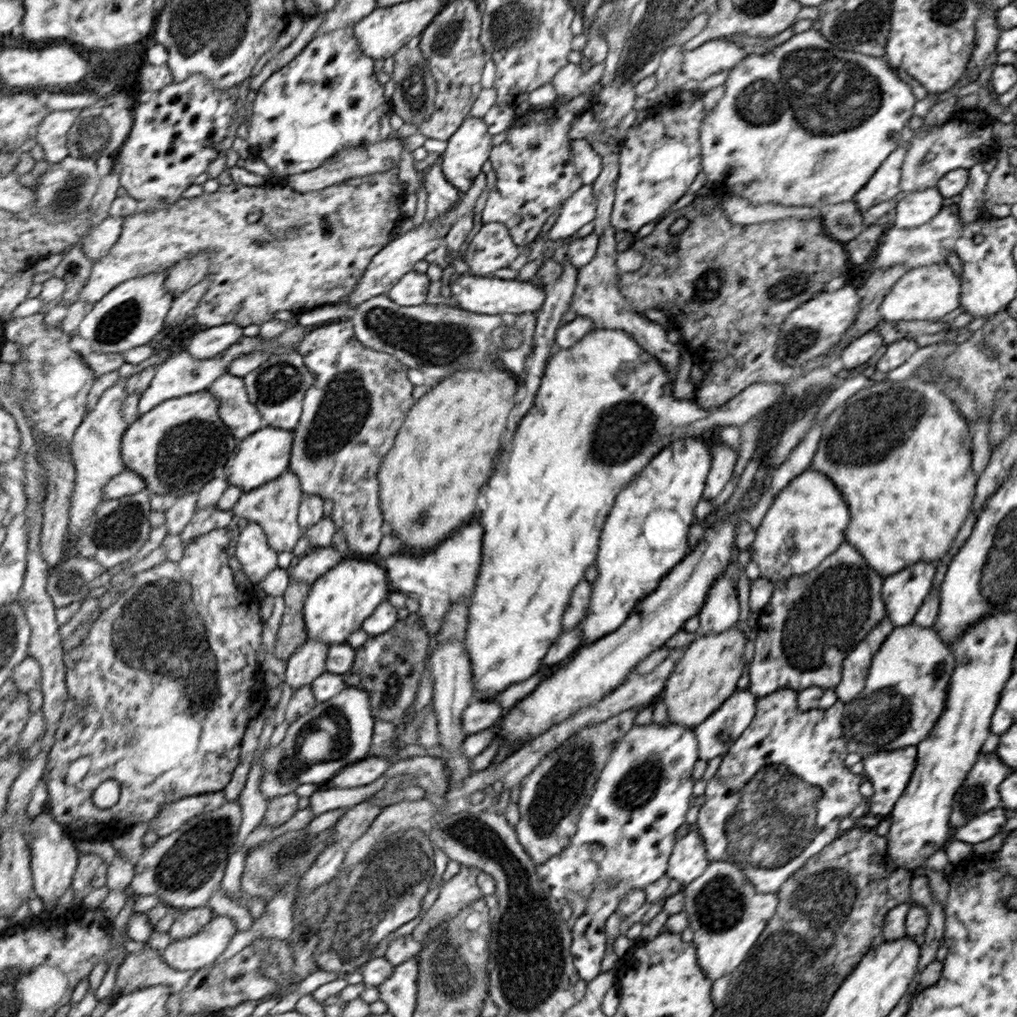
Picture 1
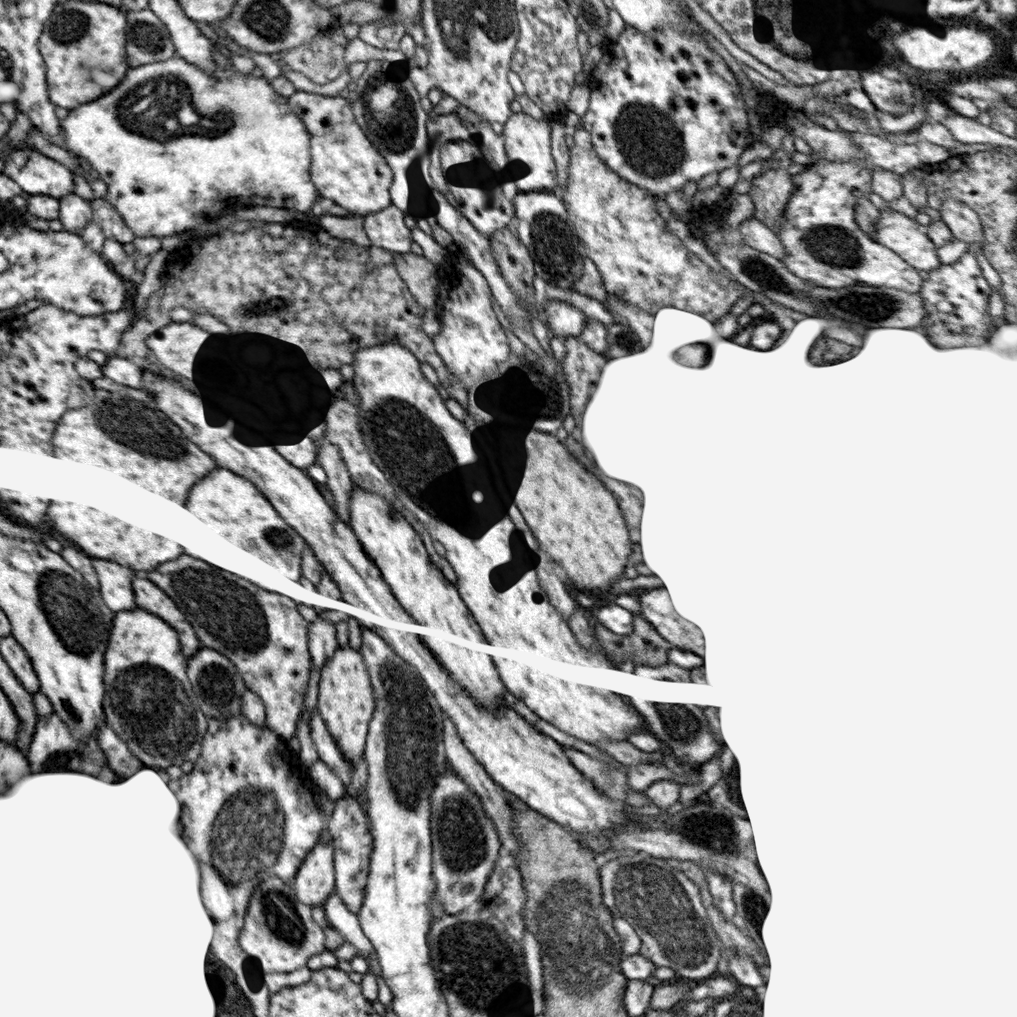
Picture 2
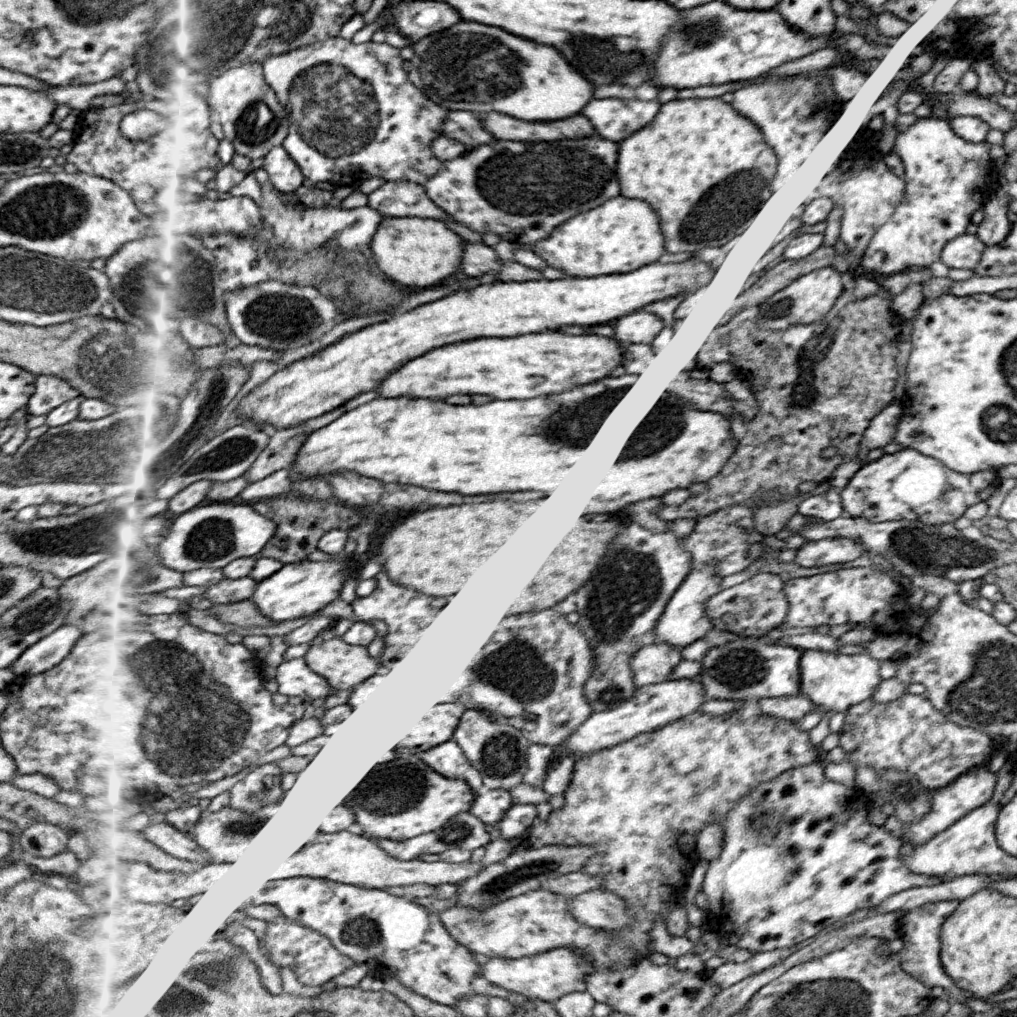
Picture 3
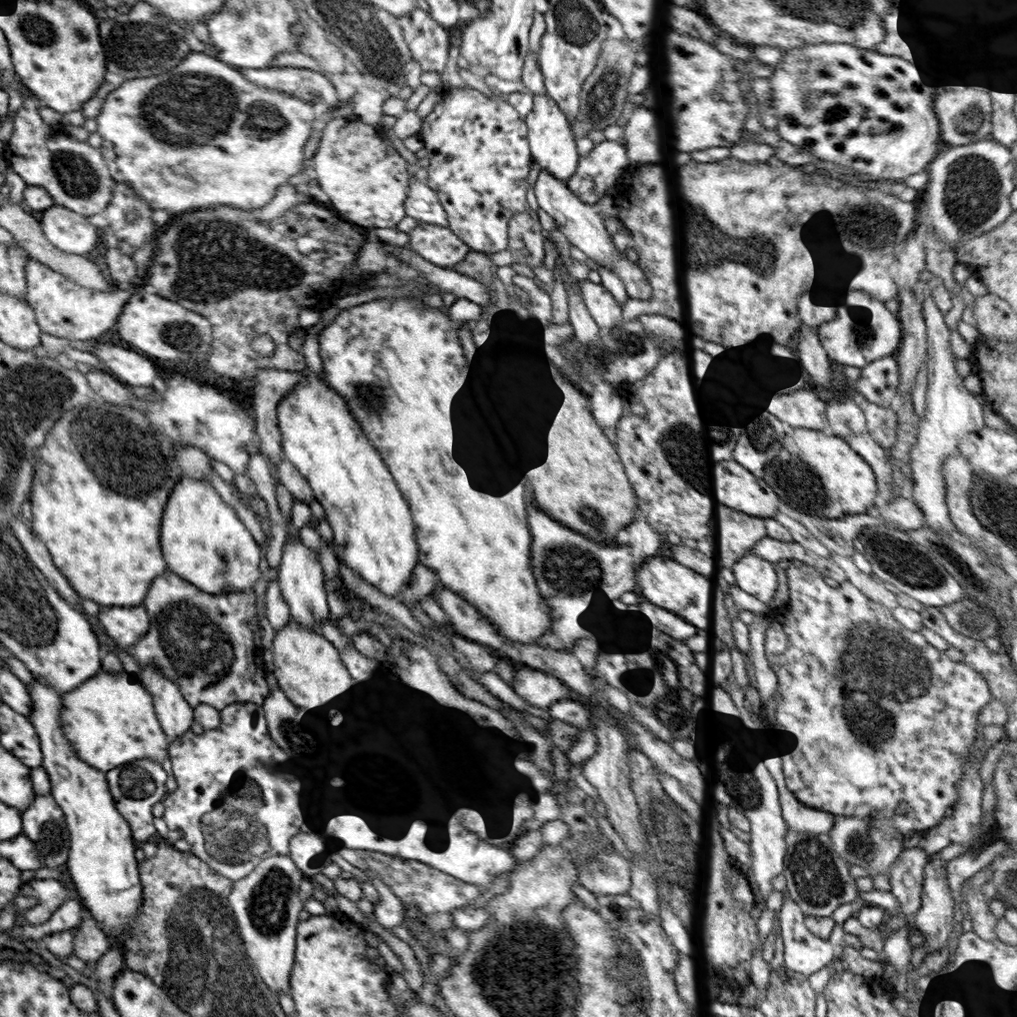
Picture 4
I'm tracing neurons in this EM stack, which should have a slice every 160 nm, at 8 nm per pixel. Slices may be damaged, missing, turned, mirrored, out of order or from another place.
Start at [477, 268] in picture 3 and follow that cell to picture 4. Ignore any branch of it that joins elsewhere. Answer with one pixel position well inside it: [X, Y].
[302, 581]

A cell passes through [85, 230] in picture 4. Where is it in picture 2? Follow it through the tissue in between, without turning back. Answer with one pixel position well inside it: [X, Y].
[75, 214]

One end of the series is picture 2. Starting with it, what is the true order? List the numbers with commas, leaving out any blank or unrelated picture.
2, 3, 1, 4

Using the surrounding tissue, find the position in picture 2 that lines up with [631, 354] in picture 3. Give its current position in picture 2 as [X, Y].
[329, 451]

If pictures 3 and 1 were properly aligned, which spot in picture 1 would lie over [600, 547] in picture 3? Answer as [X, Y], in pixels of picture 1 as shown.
[486, 394]

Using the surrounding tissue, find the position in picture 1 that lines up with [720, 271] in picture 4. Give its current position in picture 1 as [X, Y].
[261, 263]

